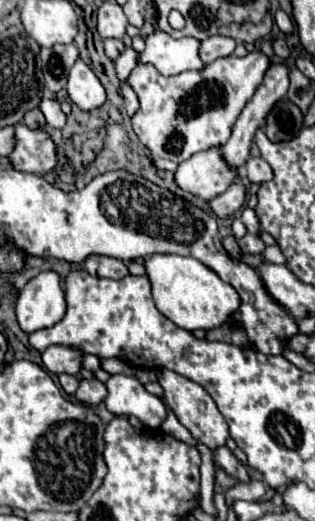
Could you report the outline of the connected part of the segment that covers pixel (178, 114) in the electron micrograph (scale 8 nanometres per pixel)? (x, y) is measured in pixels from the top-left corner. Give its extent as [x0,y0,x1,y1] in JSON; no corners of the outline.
[129,51,269,163]

